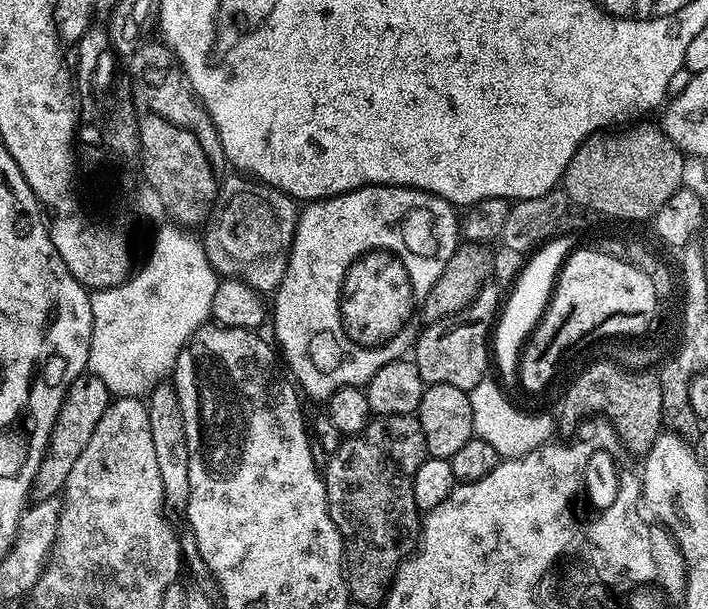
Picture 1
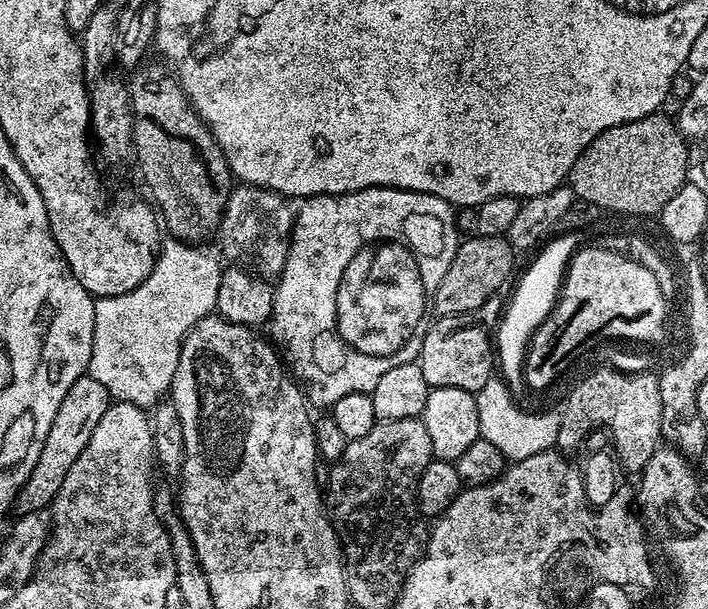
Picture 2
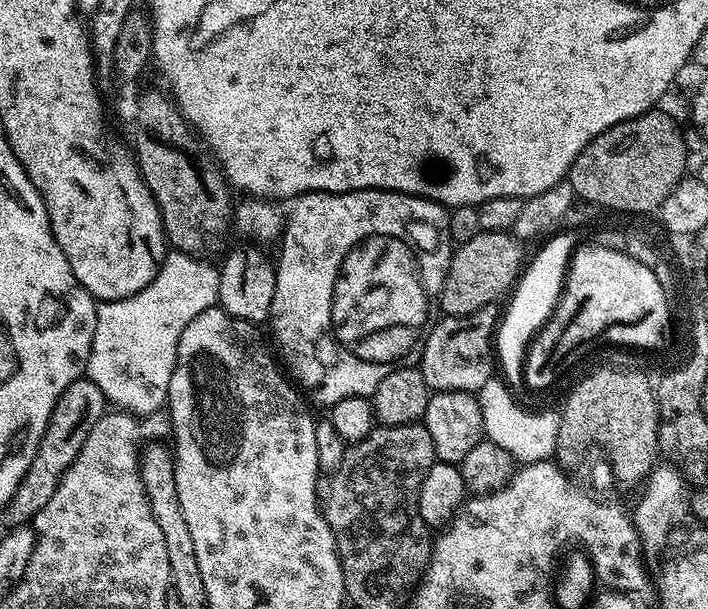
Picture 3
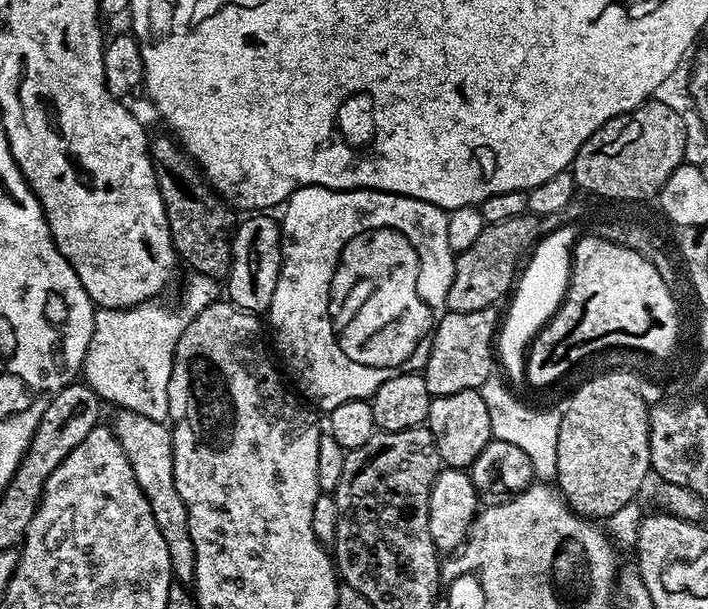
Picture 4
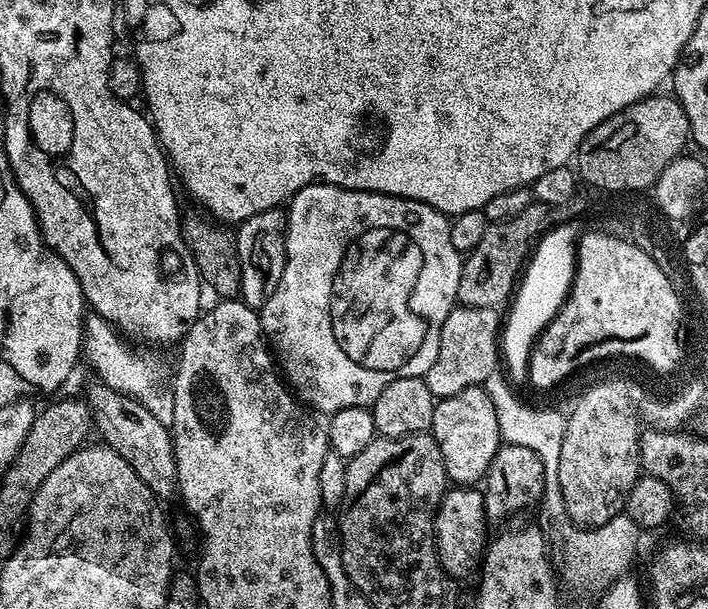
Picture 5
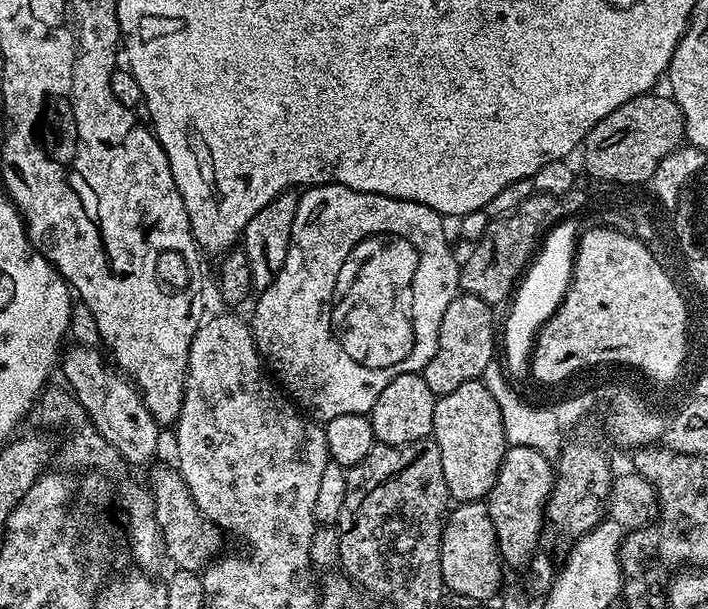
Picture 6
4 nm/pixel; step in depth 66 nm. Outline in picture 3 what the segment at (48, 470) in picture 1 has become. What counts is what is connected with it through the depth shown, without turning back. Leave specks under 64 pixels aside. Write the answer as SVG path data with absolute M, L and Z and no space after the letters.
M81 378L70 386L66 386L66 390L60 395L54 406L52 417L48 420L34 462L30 462L30 470L26 470L18 490L2 510L2 516L9 520L9 525L28 526L35 521L42 506L46 506L46 502L50 502L58 482L64 477L64 472L82 450L82 446L86 442L86 434L90 434L90 430L94 430L94 426L103 418L105 411L104 395L102 390L98 390L94 381Z

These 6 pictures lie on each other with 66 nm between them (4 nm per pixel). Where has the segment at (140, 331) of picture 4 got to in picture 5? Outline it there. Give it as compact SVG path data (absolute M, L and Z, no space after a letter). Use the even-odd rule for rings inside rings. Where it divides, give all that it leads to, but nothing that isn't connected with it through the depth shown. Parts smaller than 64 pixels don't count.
M89 311L84 317L84 343L82 345L82 356L90 367L96 371L95 379L101 384L110 386L130 398L134 398L150 414L154 414L158 419L165 422L171 421L172 410L170 407L169 397L166 395L166 376L164 380L164 364L155 356L154 353L148 352L140 360L140 368L124 368L128 360L120 356L124 352L125 341L121 333L117 332L111 324L97 314ZM121 340L121 341L120 341Z

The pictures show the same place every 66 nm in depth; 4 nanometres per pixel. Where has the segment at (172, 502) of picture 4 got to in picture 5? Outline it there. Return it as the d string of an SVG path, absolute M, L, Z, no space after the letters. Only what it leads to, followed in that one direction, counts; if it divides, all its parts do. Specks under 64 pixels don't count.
M92 382L86 395L86 403L92 412L95 431L100 431L99 439L113 448L132 469L142 478L145 486L152 491L153 497L168 496L177 491L176 449L172 446L172 433L165 421L158 419L146 406L134 398L114 390L99 382Z

